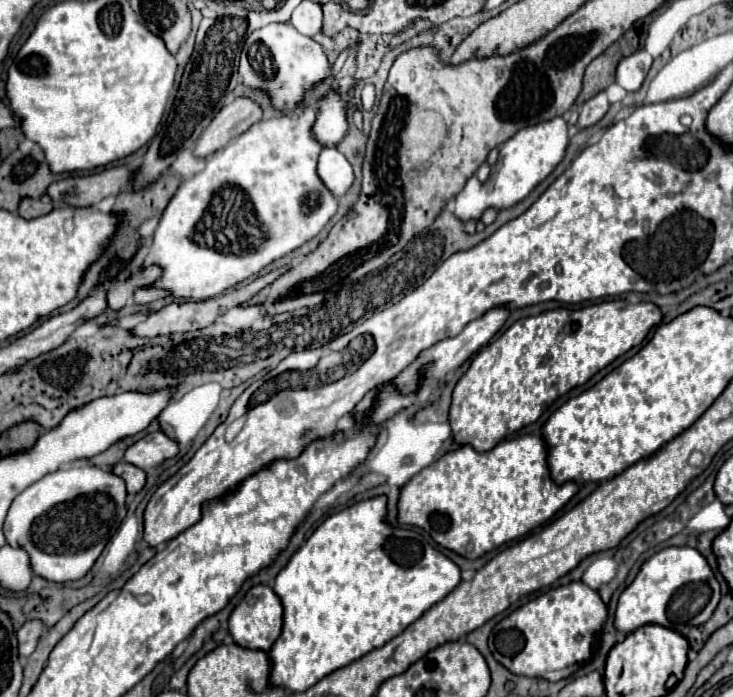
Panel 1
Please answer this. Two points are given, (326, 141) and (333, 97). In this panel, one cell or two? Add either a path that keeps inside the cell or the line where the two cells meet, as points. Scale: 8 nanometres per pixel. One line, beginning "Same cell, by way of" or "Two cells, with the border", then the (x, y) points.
Same cell, by way of (333, 119)

